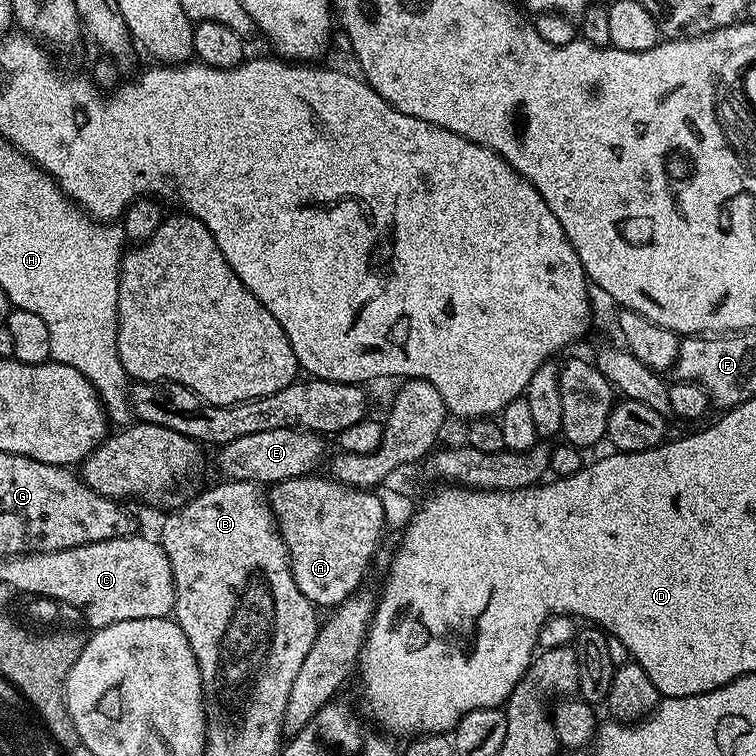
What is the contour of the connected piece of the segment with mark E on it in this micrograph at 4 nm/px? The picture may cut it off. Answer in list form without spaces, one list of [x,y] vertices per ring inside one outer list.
[[[298,428],[262,430],[262,434],[245,434],[229,444],[219,445],[216,468],[224,480],[248,480],[252,484],[271,486],[291,476],[306,476],[317,471],[325,459],[323,435],[301,432]]]

